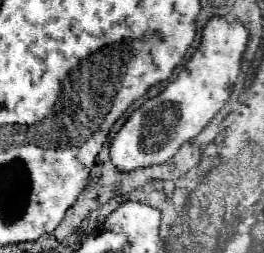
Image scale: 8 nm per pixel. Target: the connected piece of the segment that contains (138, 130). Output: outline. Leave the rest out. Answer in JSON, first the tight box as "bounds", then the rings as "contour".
{"bounds":[111,16,247,172],"contour":[[[215,16],[203,30],[199,50],[191,56],[179,78],[171,82],[159,96],[147,100],[135,110],[123,128],[111,142],[111,162],[119,172],[131,172],[137,168],[167,164],[179,146],[193,140],[225,106],[231,96],[231,88],[239,76],[241,58],[247,46],[247,30],[231,16]]]}

